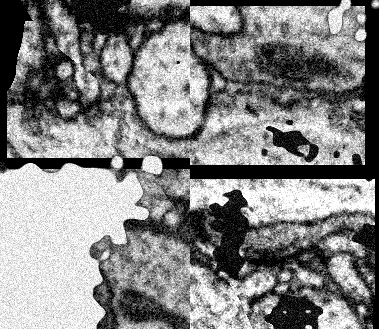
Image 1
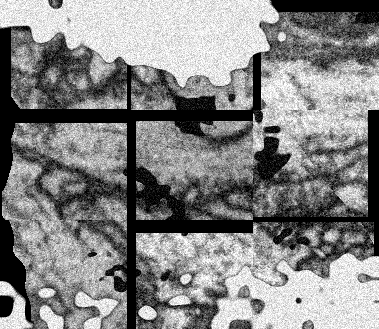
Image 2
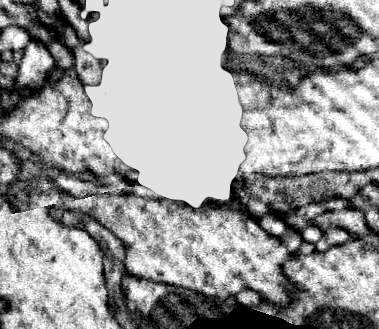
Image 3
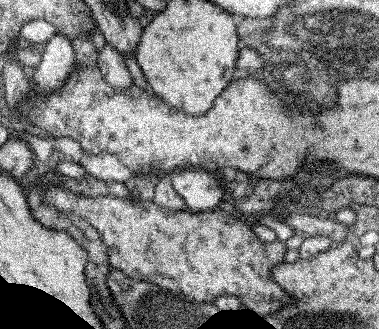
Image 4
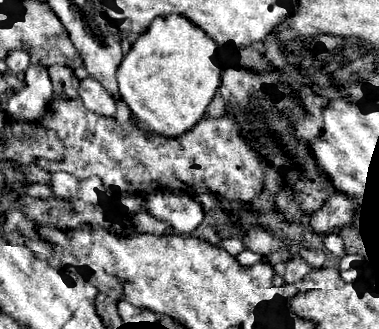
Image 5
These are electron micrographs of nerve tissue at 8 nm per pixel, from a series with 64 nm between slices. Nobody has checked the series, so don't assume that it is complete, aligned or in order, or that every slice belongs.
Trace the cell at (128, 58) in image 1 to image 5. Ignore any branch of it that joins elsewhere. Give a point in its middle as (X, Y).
(97, 101)

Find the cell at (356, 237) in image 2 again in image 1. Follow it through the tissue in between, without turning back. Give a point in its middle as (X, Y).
(302, 278)

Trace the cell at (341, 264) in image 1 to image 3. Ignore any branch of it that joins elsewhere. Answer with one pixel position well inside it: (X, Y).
(353, 221)

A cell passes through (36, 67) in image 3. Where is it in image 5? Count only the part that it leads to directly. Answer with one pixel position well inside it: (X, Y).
(29, 105)

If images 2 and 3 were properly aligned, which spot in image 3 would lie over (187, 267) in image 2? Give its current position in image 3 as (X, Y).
(153, 245)

